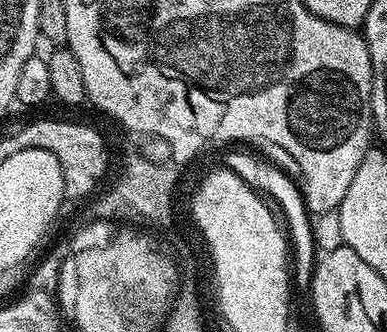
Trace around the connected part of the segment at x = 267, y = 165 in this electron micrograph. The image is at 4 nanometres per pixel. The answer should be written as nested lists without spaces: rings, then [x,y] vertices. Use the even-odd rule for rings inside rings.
[[[232,151],[225,157],[222,163],[225,168],[237,174],[247,186],[254,190],[254,192],[264,194],[267,198],[272,197],[280,205],[281,211],[285,214],[282,214],[282,217],[292,248],[293,282],[297,288],[298,286],[302,288],[302,291],[309,290],[310,282],[313,280],[313,272],[318,252],[314,243],[312,217],[309,210],[306,208],[301,188],[295,181],[295,178],[293,181],[293,179],[288,177],[278,166],[254,153]]]

